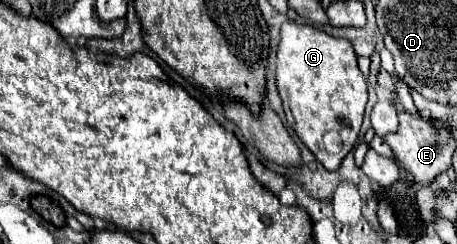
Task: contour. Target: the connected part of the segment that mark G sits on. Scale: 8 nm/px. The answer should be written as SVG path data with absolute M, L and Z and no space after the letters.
M286 21L280 27L276 49L276 87L280 95L288 95L292 111L290 125L302 143L328 171L338 169L340 161L358 139L368 99L366 79L358 69L352 43L332 37L312 25Z

